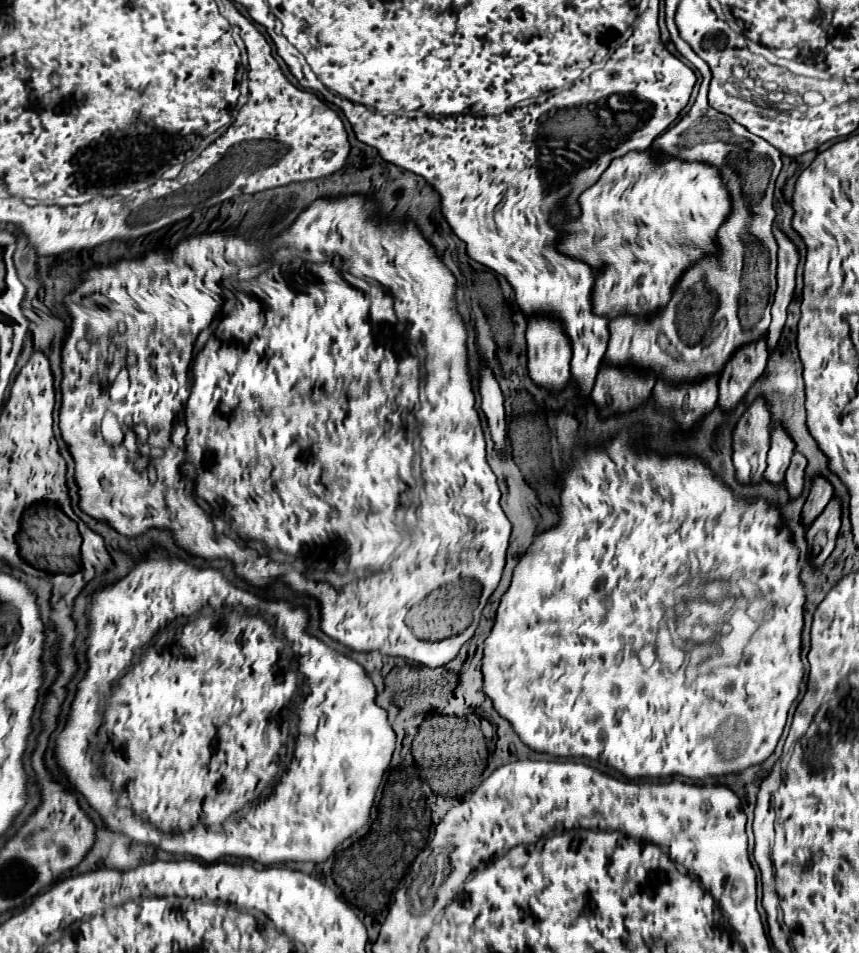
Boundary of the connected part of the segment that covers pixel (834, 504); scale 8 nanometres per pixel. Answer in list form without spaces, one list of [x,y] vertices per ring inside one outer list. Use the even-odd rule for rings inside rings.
[[[833,496],[825,510],[813,520],[807,530],[807,542],[813,552],[813,562],[821,566],[835,548],[835,538],[841,526],[841,498]]]

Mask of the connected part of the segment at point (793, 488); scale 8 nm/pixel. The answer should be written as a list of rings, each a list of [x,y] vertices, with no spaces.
[[[795,452],[793,460],[791,460],[791,466],[787,468],[787,474],[785,474],[785,482],[787,482],[791,498],[797,498],[803,490],[805,468],[807,468],[807,458],[803,458],[801,452]]]

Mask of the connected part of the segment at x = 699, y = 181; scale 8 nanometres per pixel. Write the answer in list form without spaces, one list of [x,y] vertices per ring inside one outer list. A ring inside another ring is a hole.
[[[649,150],[629,152],[621,158],[615,158],[599,182],[579,196],[579,204],[579,220],[569,220],[565,214],[555,216],[553,220],[557,226],[563,226],[565,232],[569,232],[559,240],[559,250],[595,268],[605,266],[595,280],[593,310],[611,320],[623,312],[647,316],[665,306],[679,274],[705,252],[715,250],[715,232],[731,212],[729,192],[713,166],[697,162],[687,164],[679,160],[657,164],[649,158]]]

